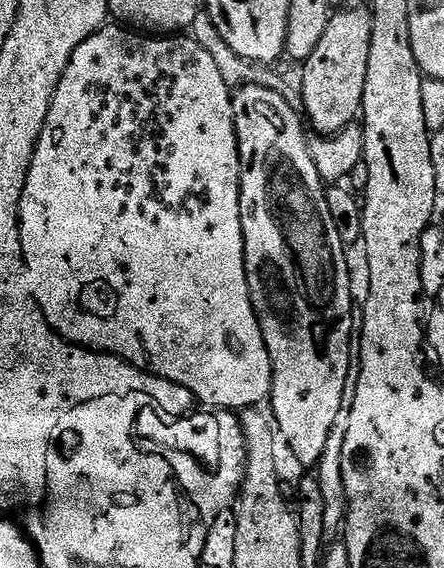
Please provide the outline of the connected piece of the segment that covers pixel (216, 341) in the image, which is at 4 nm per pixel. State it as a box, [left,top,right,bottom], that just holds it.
[18,25,272,409]

